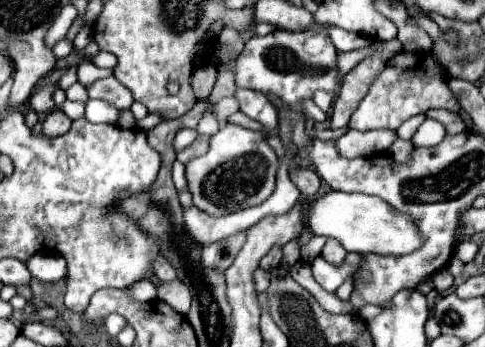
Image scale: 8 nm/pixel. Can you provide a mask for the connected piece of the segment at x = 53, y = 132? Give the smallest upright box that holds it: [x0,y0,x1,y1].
[43,109,71,137]

